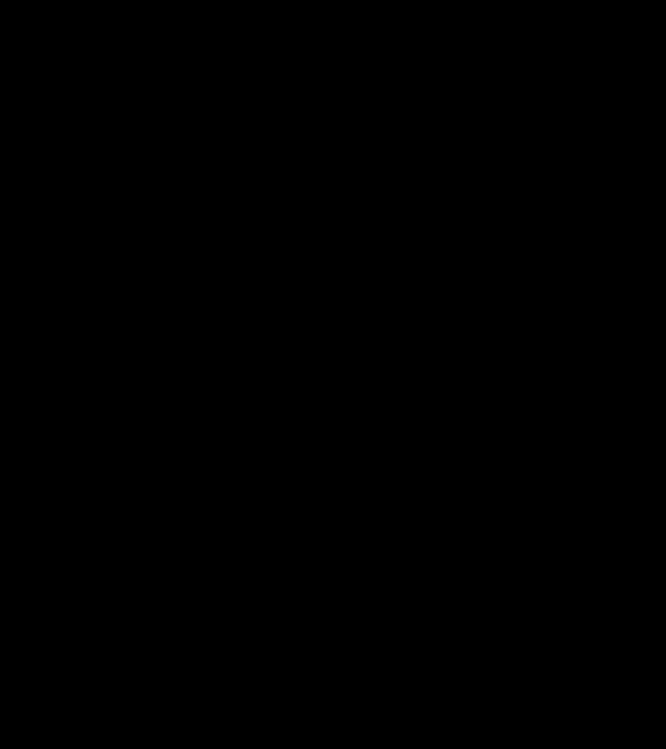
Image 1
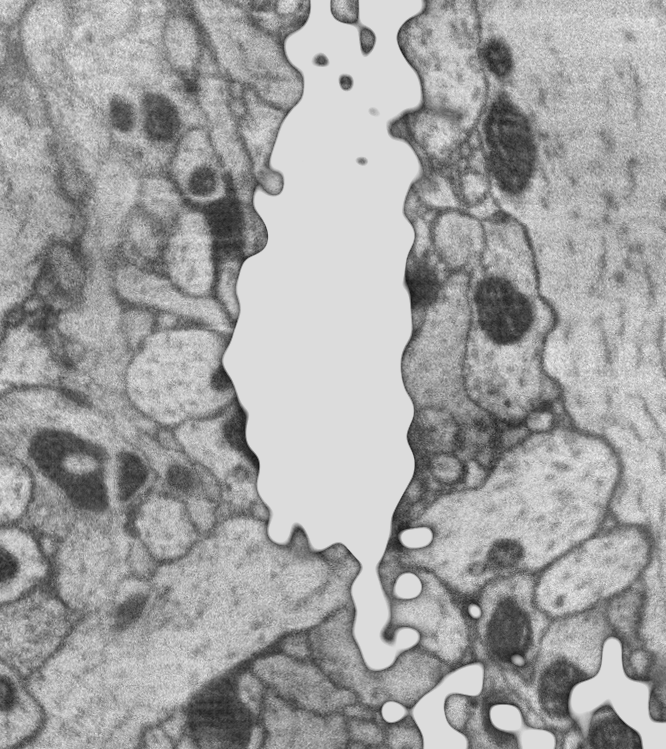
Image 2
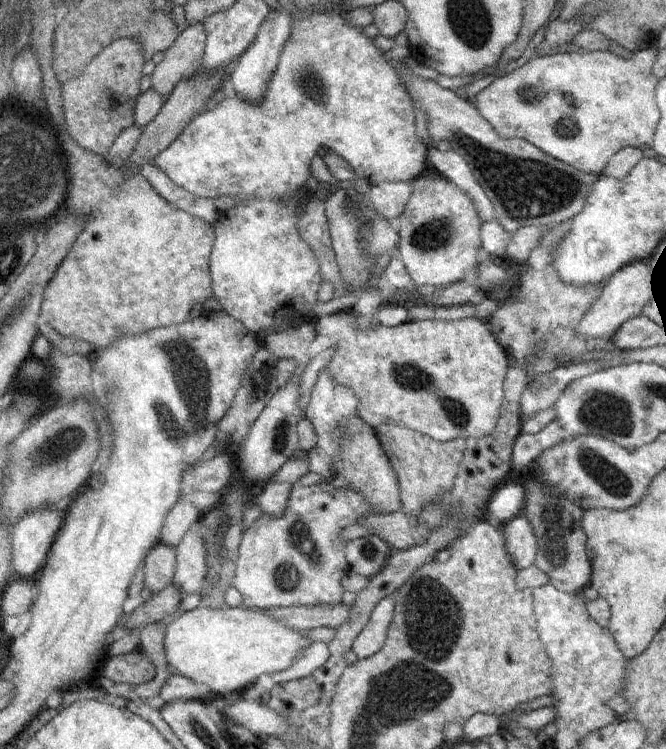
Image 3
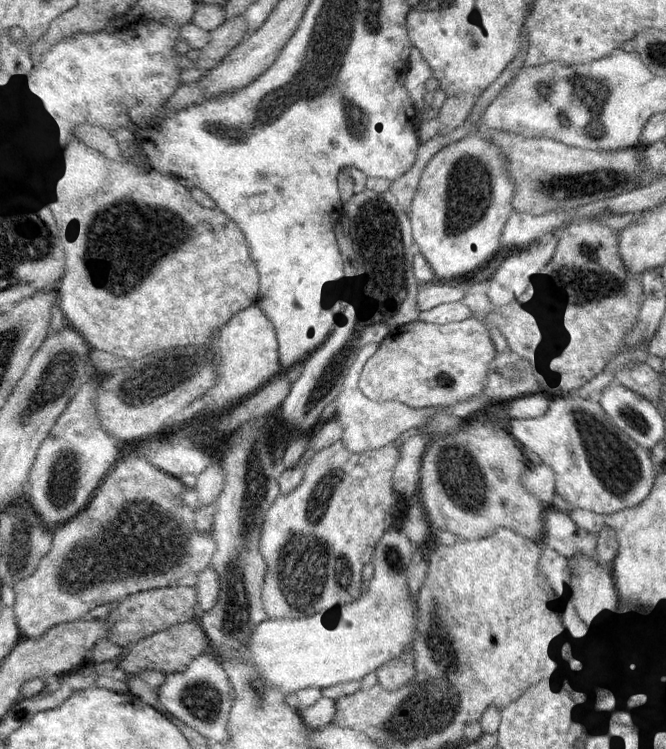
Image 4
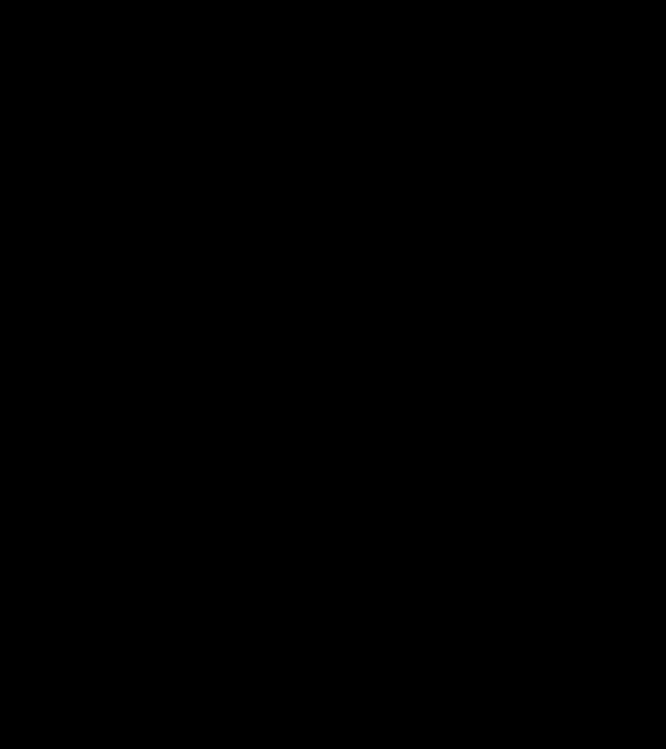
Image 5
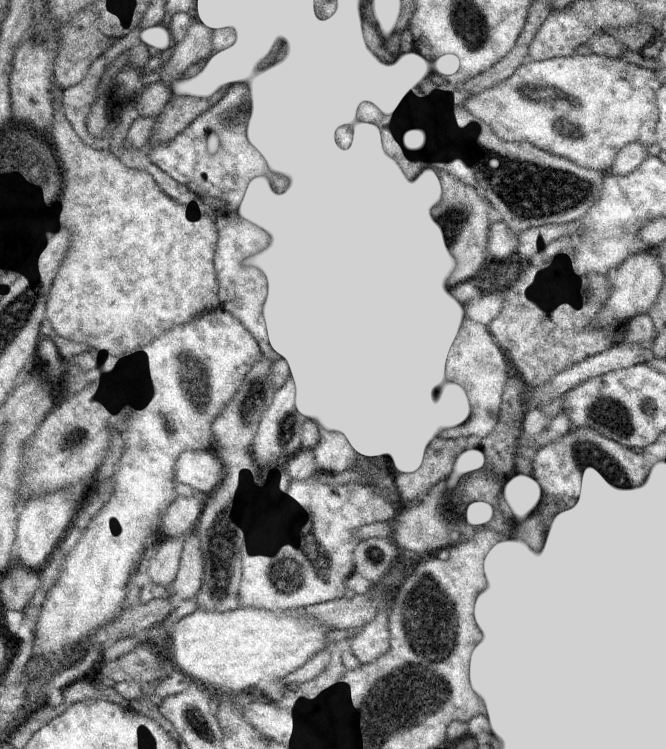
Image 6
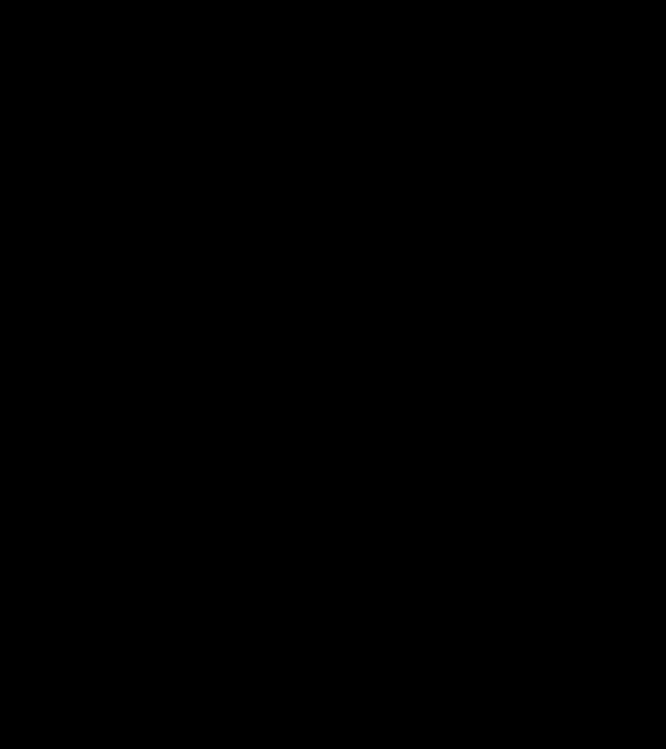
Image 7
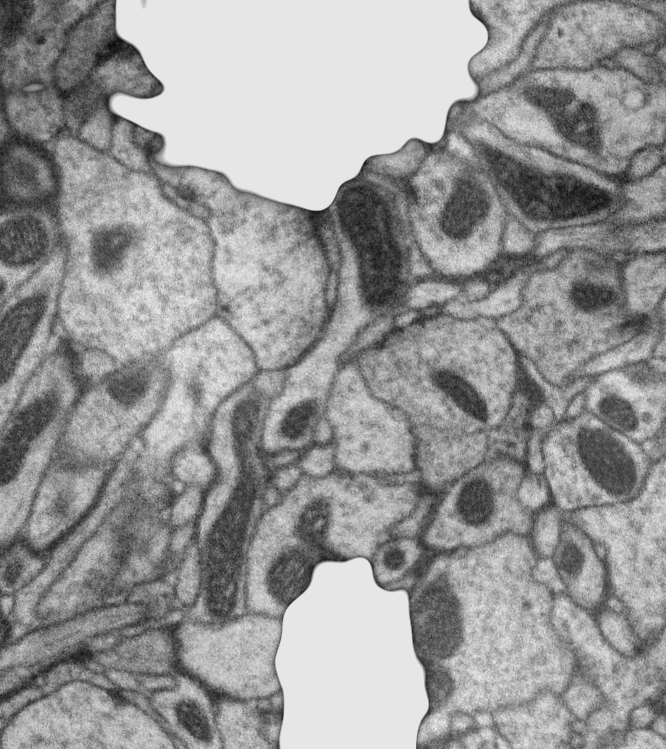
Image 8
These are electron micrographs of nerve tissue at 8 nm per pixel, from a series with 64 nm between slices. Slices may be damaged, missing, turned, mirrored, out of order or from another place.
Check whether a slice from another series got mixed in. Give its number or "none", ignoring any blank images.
2

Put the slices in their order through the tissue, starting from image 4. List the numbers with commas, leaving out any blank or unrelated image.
4, 8, 6, 3

